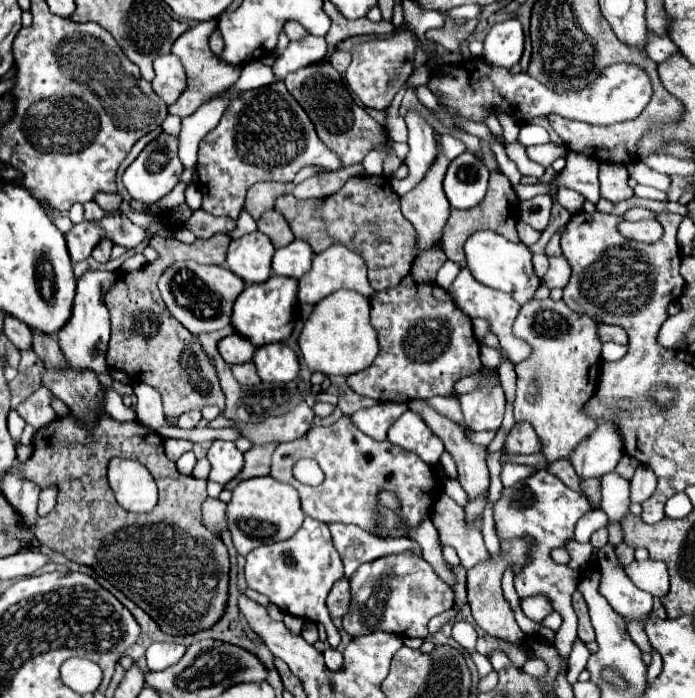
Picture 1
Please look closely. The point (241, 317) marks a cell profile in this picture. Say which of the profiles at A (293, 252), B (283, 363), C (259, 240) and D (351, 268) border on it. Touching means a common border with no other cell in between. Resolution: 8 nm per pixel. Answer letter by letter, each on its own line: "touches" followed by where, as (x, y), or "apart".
A: touches (285, 276)
B: touches (269, 343)
C: touches (260, 282)
D: touches (297, 292)

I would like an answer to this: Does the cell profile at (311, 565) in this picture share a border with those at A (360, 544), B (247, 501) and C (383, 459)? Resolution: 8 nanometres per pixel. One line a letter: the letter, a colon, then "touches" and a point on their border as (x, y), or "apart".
A: touches (336, 550)
B: touches (278, 541)
C: touches (316, 519)

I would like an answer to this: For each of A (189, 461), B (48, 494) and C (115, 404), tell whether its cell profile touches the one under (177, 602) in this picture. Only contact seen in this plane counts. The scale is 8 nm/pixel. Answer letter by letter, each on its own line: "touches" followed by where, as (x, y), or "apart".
A: touches (180, 471)
B: touches (55, 500)
C: touches (119, 420)

